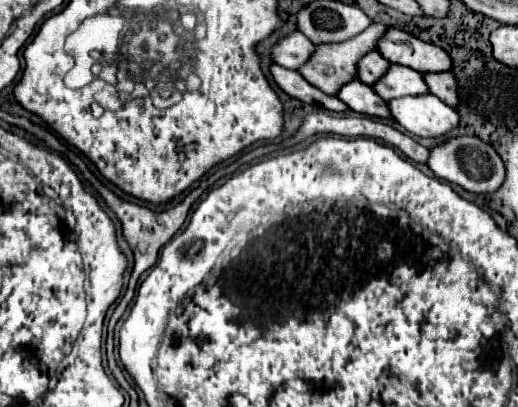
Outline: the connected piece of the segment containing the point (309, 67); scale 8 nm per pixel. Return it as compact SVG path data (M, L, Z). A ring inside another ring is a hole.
M371 23L363 33L351 37L351 41L339 41L335 45L315 45L313 55L309 57L309 61L305 61L305 65L301 65L297 69L297 73L301 77L305 77L305 81L309 81L311 85L315 85L317 89L321 89L327 95L335 95L335 91L355 79L355 63L359 57L363 57L367 51L375 49L375 39L379 39L379 33L383 33L385 25L383 23Z

